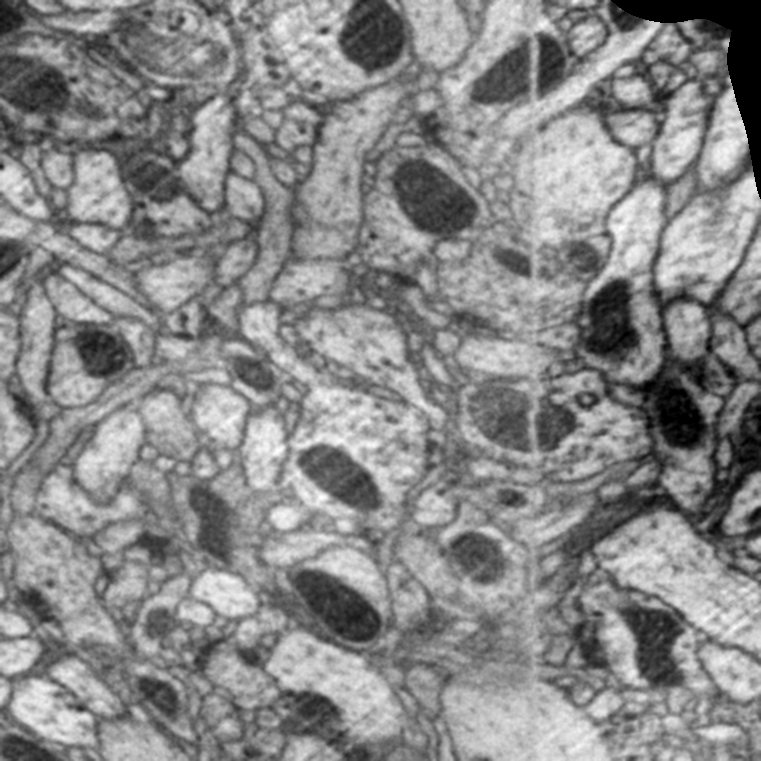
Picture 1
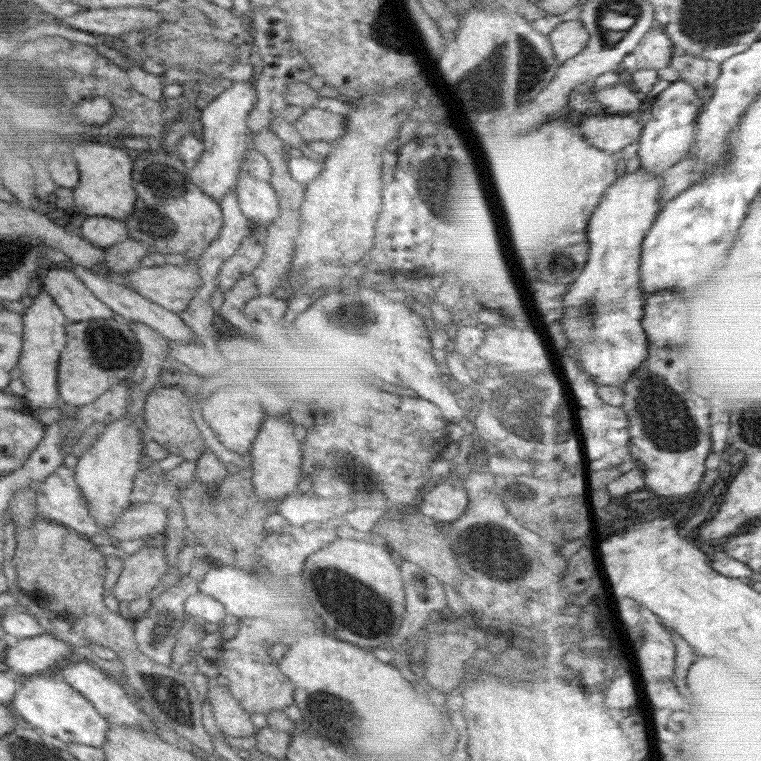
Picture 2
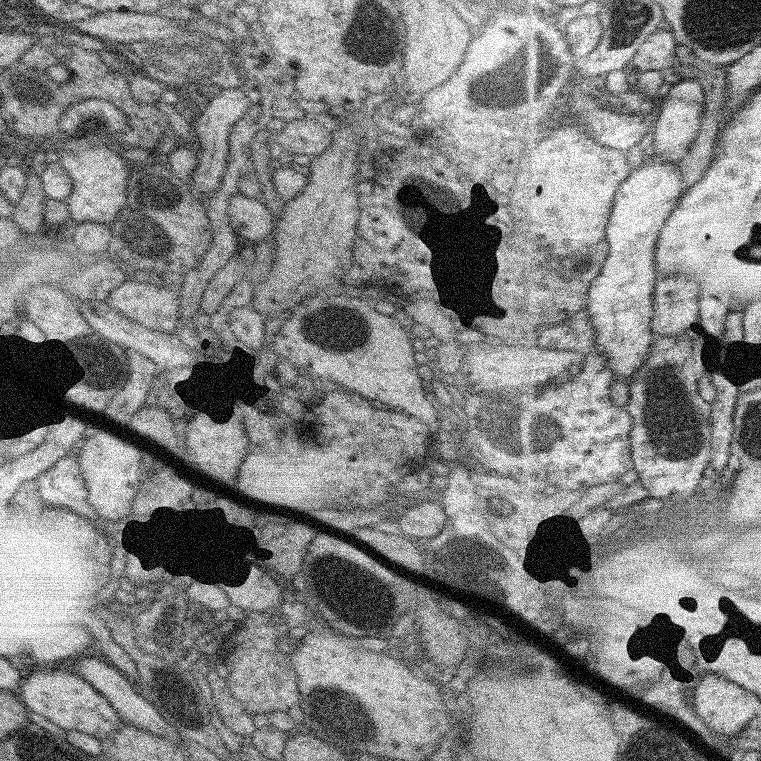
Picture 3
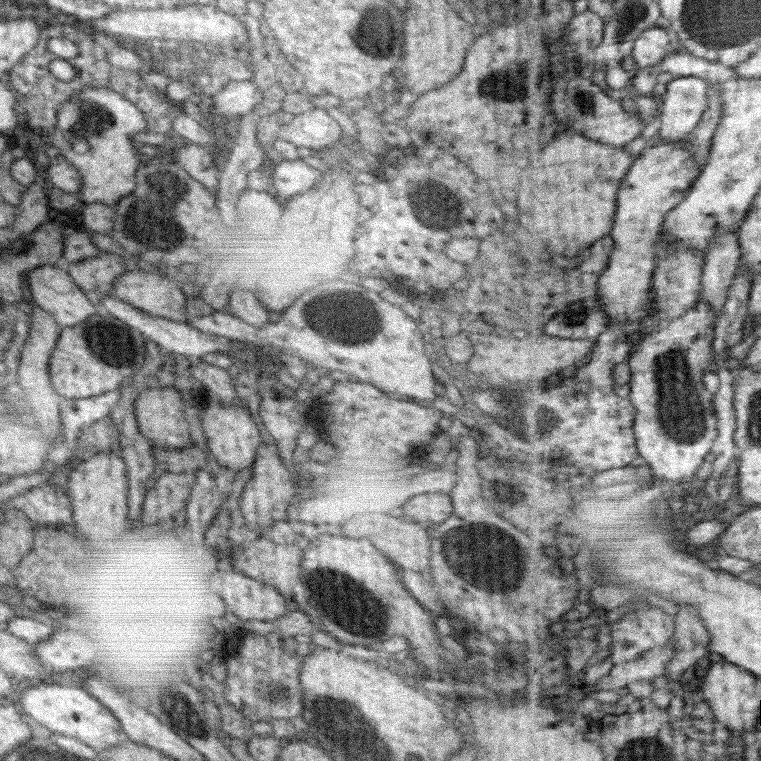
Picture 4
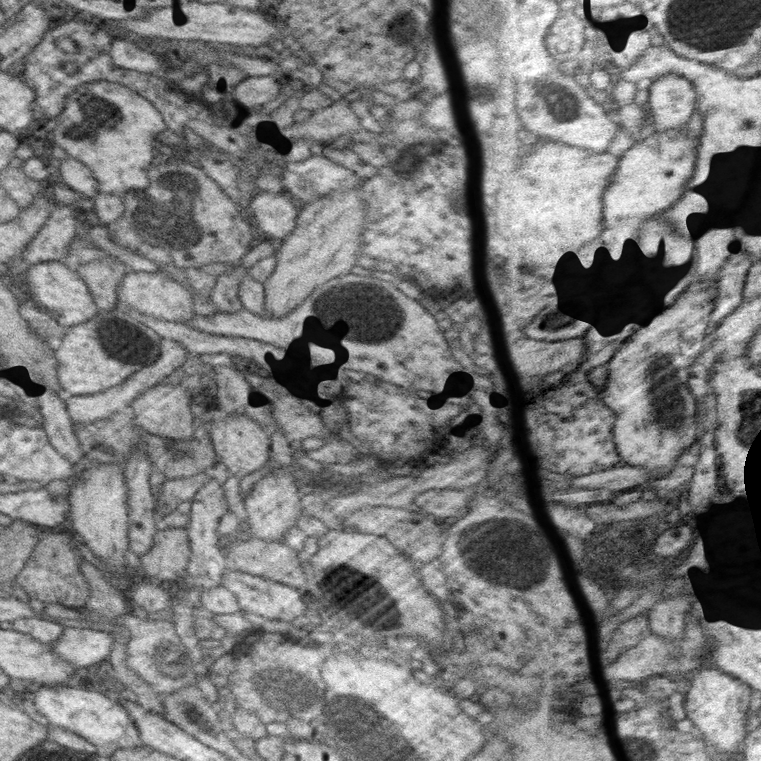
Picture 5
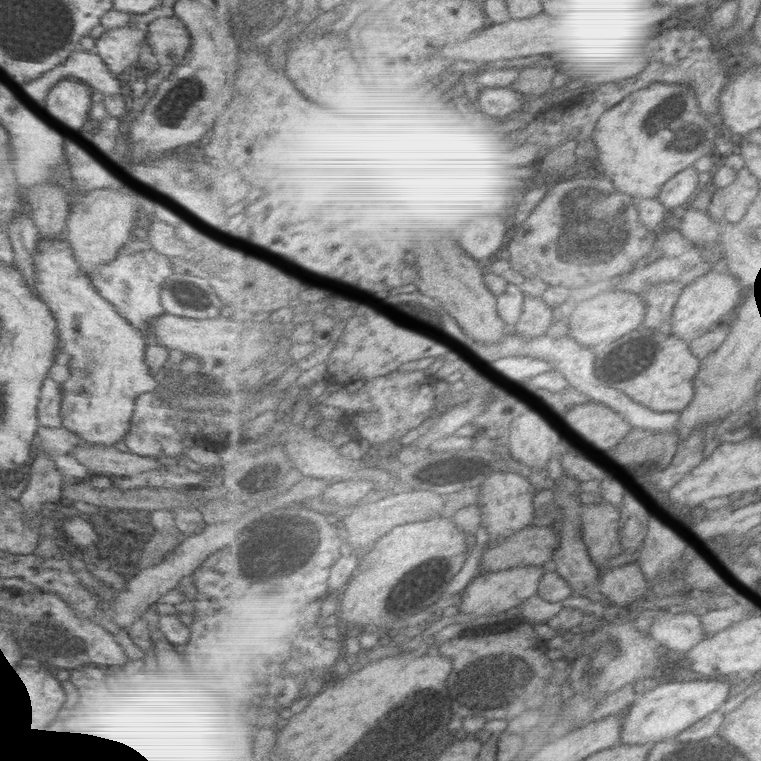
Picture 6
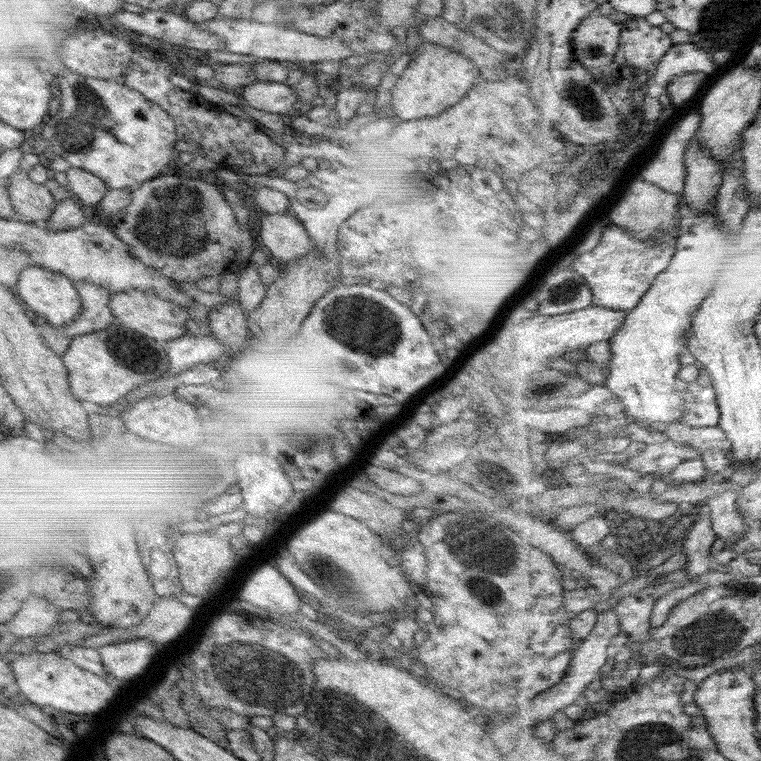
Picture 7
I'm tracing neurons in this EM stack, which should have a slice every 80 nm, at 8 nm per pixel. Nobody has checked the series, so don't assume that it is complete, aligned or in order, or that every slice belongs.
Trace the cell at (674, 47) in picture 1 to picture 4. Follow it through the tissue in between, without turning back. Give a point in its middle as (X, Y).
(655, 45)

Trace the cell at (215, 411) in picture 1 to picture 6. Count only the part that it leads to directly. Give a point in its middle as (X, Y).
(533, 438)

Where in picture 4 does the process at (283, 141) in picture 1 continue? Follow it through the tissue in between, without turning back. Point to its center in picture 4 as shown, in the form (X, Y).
(316, 130)

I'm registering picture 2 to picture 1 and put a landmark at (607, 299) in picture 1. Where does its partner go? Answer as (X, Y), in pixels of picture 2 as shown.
(586, 306)

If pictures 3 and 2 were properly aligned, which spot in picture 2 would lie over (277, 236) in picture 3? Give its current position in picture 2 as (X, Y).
(292, 224)

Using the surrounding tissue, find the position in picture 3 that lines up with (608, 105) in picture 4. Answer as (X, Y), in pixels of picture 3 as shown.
(606, 109)

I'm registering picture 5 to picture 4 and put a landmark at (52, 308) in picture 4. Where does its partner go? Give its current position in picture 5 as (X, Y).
(60, 306)

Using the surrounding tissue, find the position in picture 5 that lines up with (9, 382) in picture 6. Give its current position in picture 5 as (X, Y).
(745, 394)

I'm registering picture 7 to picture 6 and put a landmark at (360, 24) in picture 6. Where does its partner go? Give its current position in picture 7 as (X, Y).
(403, 24)

